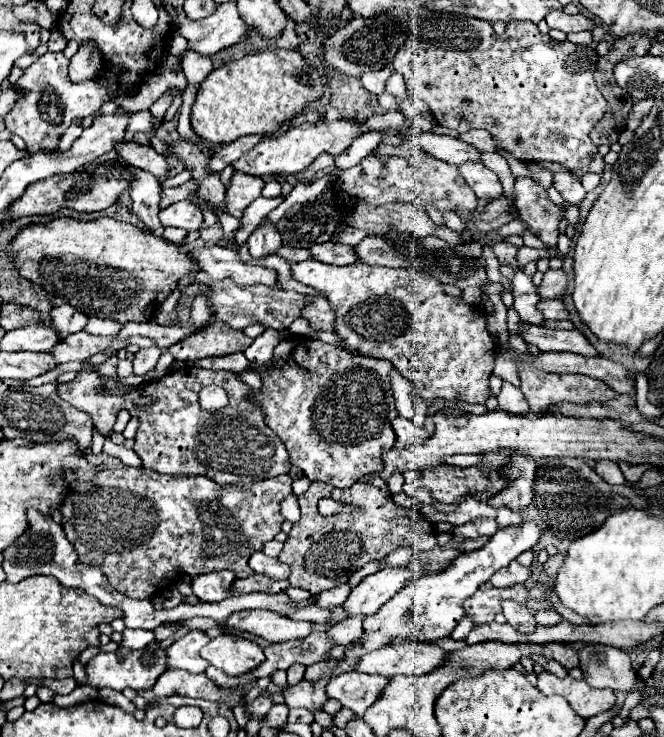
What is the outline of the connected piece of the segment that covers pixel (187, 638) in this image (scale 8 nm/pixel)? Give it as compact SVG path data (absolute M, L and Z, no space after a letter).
M193 630L176 640L166 648L168 668L180 668L180 670L186 670L186 672L204 672L208 662L202 660L202 656L198 652L209 641L210 638L201 630Z

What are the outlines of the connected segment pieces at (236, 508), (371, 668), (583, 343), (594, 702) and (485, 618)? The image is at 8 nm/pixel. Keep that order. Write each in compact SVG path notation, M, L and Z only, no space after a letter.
M104 452L94 456L90 454L88 460L92 464L100 464L102 470L94 476L92 482L80 482L76 484L76 488L72 488L70 496L64 500L60 512L62 512L62 518L64 518L64 534L66 538L74 544L78 556L82 562L86 564L92 564L92 566L100 566L102 572L106 574L108 582L114 586L114 590L118 590L120 594L126 594L128 598L150 598L154 594L160 594L166 586L170 586L172 582L176 582L176 578L180 576L198 576L198 574L204 574L204 572L212 572L212 570L232 570L238 578L246 578L252 572L252 568L248 566L248 558L256 552L256 550L262 550L264 542L268 540L274 540L274 536L280 532L280 526L284 522L284 516L280 514L280 502L292 492L292 478L288 474L284 476L276 476L276 478L268 478L268 480L262 480L262 482L256 482L256 484L226 484L226 486L220 486L216 484L214 480L208 480L206 476L192 476L192 478L186 478L186 476L168 476L168 474L158 474L158 472L152 472L152 470L138 470L138 468L130 468L126 464L122 464L118 458L112 458L112 456L106 456Z
M400 644L400 646L384 646L366 654L360 664L356 664L358 672L366 674L380 674L380 676L394 676L394 674L408 674L408 676L422 676L434 670L448 652L434 644Z
M518 322L520 336L526 344L536 346L540 352L576 352L582 356L596 356L592 344L578 330L548 330L540 326L532 326L528 322Z
M540 672L538 674L538 690L546 696L560 694L568 700L572 710L582 716L582 718L592 718L600 712L610 710L616 704L616 696L608 688L592 688L584 680L574 680L570 676L558 678L550 672Z
M490 582L482 584L474 596L470 596L464 602L466 616L472 618L474 624L484 624L492 622L494 616L502 610L500 600L504 598L514 598L524 602L526 600L526 588L514 586L514 588L494 588Z

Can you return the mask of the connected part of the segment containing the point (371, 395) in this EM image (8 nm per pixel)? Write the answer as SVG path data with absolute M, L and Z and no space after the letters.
M292 336L284 338L274 348L272 362L262 368L250 364L250 370L262 378L262 388L250 390L248 402L264 410L264 422L284 442L290 462L298 466L310 480L328 482L336 488L348 488L368 472L380 470L380 456L388 452L396 440L390 424L392 418L398 416L390 384L390 372L394 370L392 362L352 354L322 340Z

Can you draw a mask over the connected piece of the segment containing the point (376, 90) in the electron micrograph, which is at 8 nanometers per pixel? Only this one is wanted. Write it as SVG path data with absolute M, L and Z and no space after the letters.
M384 68L380 72L366 72L360 80L364 84L364 88L370 92L370 94L382 94L384 92L384 86L386 86L386 80L390 76L390 70Z

